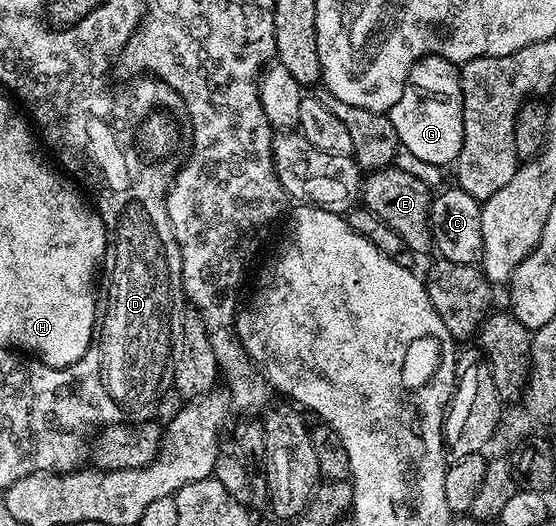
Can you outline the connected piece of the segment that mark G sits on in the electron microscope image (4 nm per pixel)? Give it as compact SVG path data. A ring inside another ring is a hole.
M419 57L404 83L400 99L396 99L388 116L392 127L396 127L398 144L405 152L416 155L416 159L424 159L424 163L443 167L449 166L449 161L450 164L457 162L462 146L462 79L459 66L443 57Z

